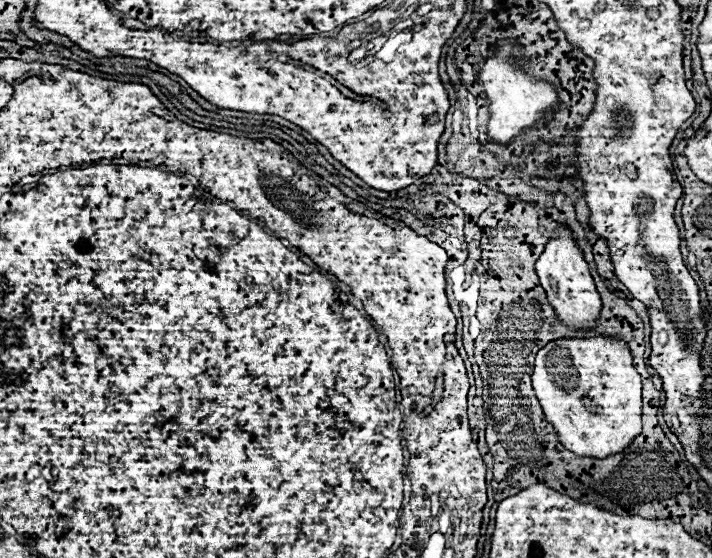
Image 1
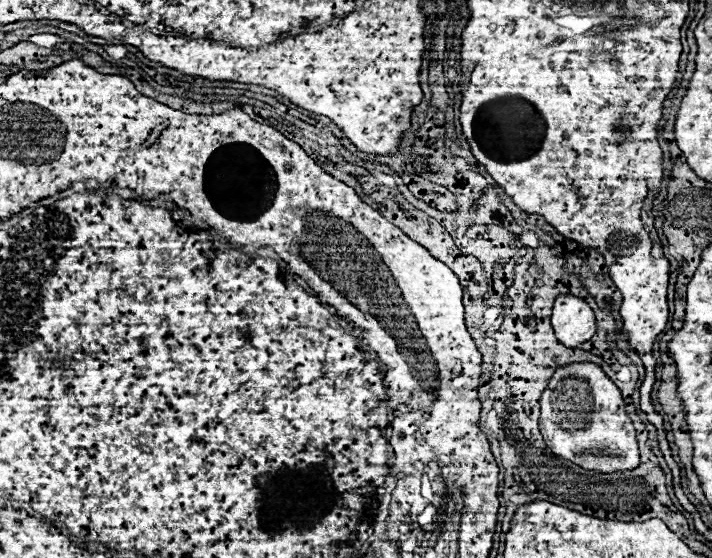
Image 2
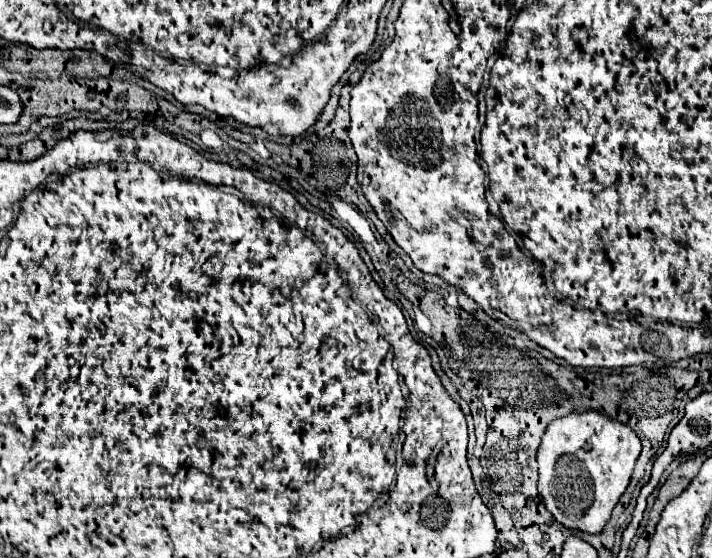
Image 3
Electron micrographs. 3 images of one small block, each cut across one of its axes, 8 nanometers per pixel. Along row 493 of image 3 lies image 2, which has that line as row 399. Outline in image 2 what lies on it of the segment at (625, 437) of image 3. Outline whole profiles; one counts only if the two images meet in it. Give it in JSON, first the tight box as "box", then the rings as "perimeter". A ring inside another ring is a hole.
{"box":[540,362,640,472],"perimeter":[[[572,362],[556,368],[540,396],[540,430],[552,454],[586,470],[618,472],[640,464],[636,430],[626,412],[622,392],[592,362]]]}

